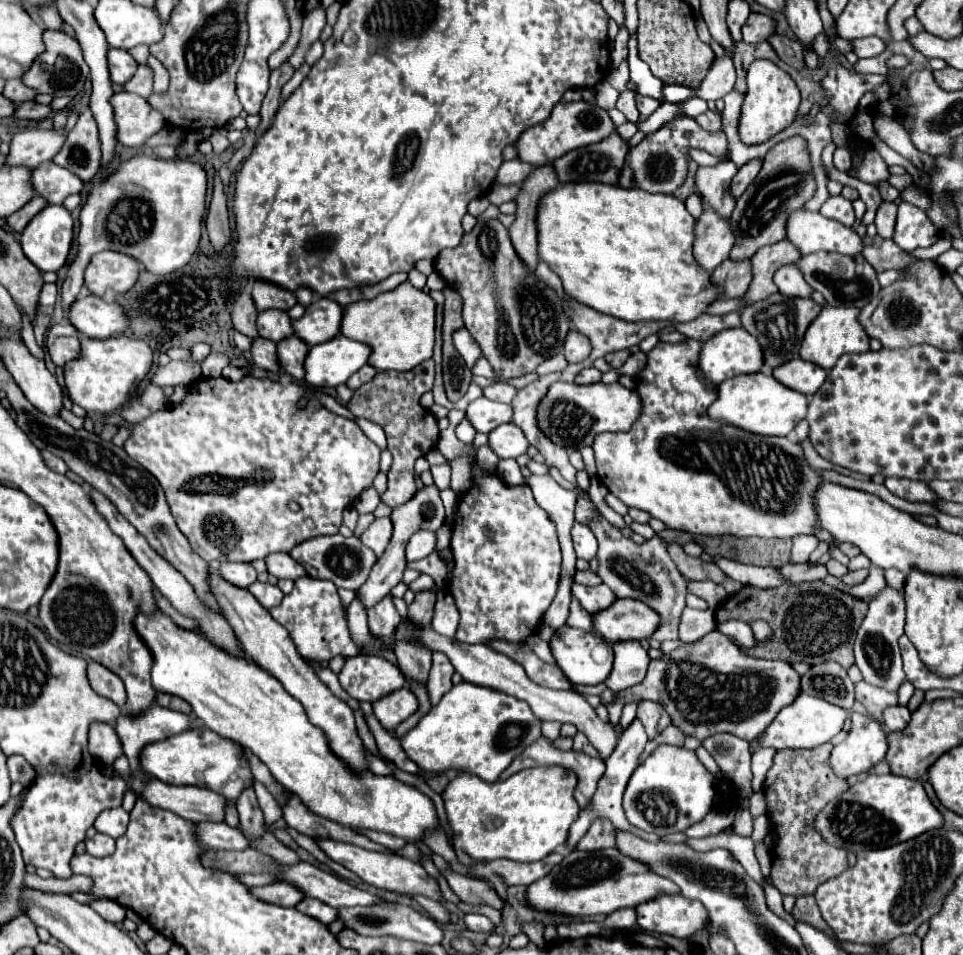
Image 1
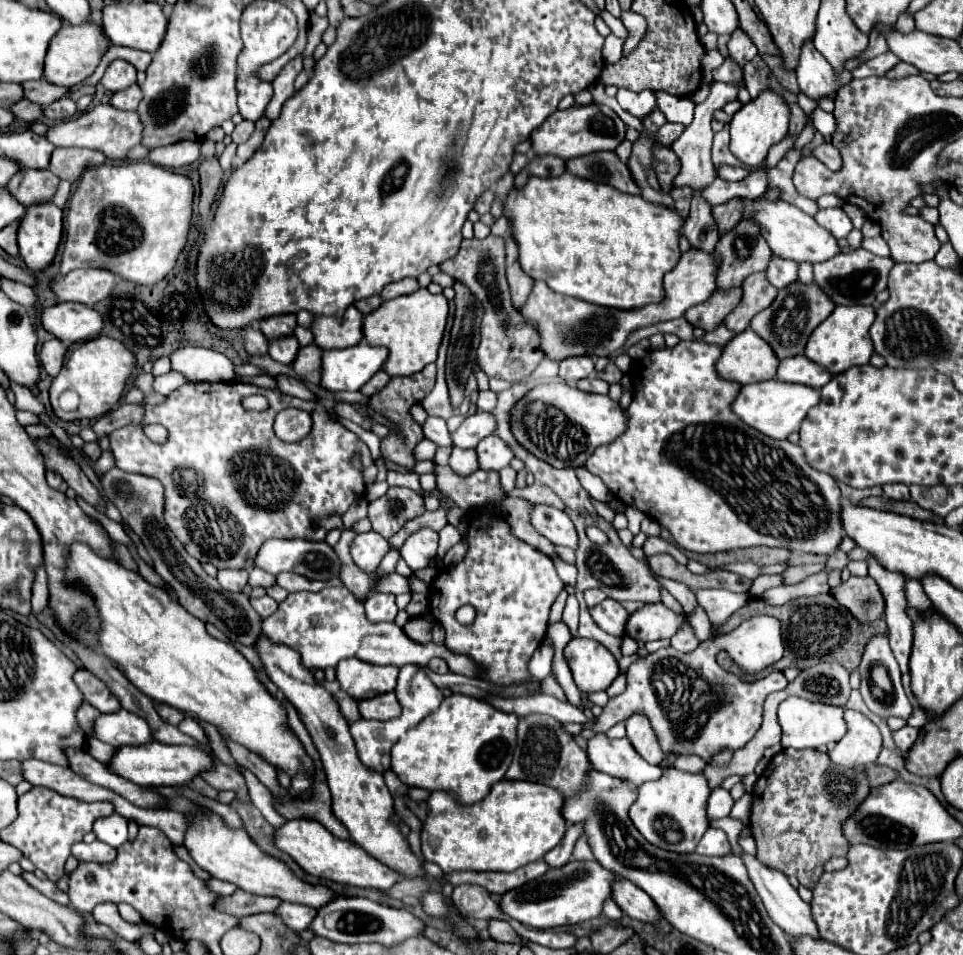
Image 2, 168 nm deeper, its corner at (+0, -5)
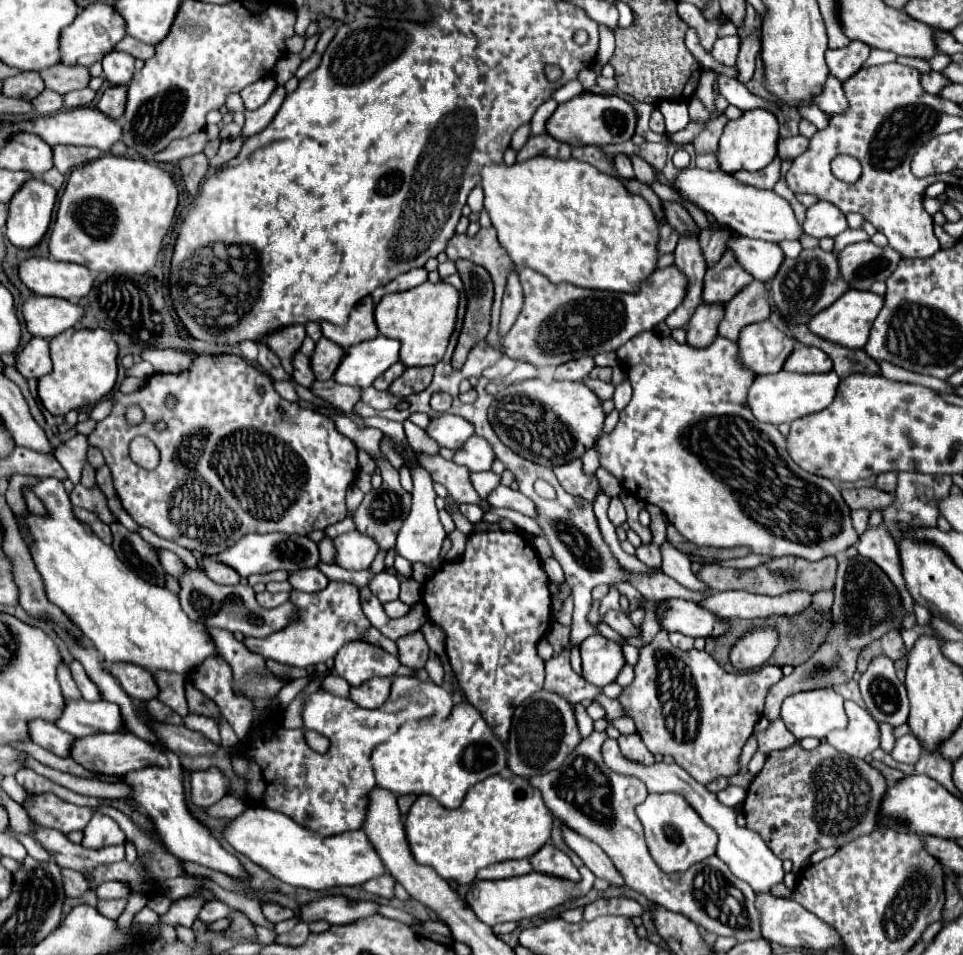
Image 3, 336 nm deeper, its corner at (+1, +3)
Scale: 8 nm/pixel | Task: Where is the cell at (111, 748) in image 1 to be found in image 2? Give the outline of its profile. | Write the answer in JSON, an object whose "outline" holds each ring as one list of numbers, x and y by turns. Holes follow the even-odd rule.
{"outline":[[84,703,84,705,78,709,76,717,78,717,80,727,86,731,86,737,94,737,94,735,92,735,92,723,96,721,98,715,100,715,100,713,98,713,94,707,90,707,90,703]]}

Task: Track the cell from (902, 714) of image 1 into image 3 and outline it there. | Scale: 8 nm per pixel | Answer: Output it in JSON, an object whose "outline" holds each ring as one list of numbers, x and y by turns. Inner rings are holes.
{"outline":[[903,735,901,739,897,739,891,757,895,761,899,761,899,763,915,765,919,761,919,757,921,757,921,745,913,735]]}

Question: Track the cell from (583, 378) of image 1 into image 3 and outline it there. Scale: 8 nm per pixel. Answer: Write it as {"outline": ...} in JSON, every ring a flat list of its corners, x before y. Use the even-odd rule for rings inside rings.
{"outline":[[583,379,583,383,601,399,601,401,607,401,607,399,611,399,613,397,613,391,615,391,615,387,611,385,611,383,605,383,605,381,599,381,599,379]]}

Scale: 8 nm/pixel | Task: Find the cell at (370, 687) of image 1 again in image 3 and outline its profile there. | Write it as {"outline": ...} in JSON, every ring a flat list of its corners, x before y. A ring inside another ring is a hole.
{"outline":[[365,641,345,643,335,657,335,673,349,685,361,685,371,677,391,677,401,667,399,659]]}

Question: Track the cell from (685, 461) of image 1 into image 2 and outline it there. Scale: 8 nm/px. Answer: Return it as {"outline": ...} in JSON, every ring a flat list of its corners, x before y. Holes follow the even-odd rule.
{"outline":[[680,341,676,347,650,351,644,359,636,361,632,367,634,399,632,399,630,407,626,409,626,413,630,417,628,429,614,443,598,447,598,451,594,451,594,455,586,461,586,469,590,473,598,475,604,481,604,485,608,487,608,491,612,493,612,497,622,501,626,507,636,507,644,515,656,519,664,529,670,531,670,535,682,549,696,551,696,553,718,553,718,551,766,545,766,547,786,547,790,551,806,551,806,553,832,553,842,539,842,525,840,525,840,501,842,499,840,499,840,489,838,489,836,481,830,475,814,469,806,461,800,445,794,445,790,441,774,441,774,439,754,431,752,427,746,427,746,423,742,423,730,411,730,403,734,401,734,395,738,393,740,385,718,377,714,363,720,357,720,353,722,353,722,347,718,347,718,345,710,345,704,341]]}

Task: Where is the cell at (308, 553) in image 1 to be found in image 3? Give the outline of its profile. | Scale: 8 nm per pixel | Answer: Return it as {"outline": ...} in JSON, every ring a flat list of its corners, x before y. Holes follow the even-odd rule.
{"outline":[[251,533,251,535,241,537,233,547,225,549,223,553,211,555,209,559,235,569,241,577,249,577,253,573,271,573,271,571,277,571,277,569,299,571,299,569,305,569,305,567,317,567,319,549,311,539,307,539,303,535,281,535,281,533,257,535,257,533]]}

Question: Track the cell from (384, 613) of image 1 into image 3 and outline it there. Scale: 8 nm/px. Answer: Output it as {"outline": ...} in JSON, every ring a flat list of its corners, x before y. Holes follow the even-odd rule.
{"outline":[[379,573,371,579,369,583,369,589,373,591,373,595,381,601,381,603,387,603,387,601,395,601,399,597,399,579,391,573]]}

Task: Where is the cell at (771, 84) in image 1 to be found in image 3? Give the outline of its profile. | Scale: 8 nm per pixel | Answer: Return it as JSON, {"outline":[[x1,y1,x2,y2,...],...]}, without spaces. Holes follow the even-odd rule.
{"outline":[[767,109,745,111,743,117,729,121,725,125,725,131,719,139,719,149,717,149,719,169,727,175,733,175,741,169,759,171,767,167,777,155,777,139,779,139,779,123,771,111]]}

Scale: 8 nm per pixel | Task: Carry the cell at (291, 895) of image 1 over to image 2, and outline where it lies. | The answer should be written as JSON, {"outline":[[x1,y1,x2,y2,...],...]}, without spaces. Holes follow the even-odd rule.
{"outline":[[238,889,234,895,220,899,218,907,222,907,222,911,226,911,226,913,244,917,244,915,252,915,252,913,276,911,280,903,282,901,278,897,260,897,260,895,252,895,248,891]]}

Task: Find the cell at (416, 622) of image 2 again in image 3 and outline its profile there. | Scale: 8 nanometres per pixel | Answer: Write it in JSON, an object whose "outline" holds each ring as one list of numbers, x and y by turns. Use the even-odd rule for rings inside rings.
{"outline":[[419,631,411,633,407,637,401,637,397,641,397,649,399,649,401,665,411,667,411,669,423,669,425,667,429,647,427,647,427,643]]}

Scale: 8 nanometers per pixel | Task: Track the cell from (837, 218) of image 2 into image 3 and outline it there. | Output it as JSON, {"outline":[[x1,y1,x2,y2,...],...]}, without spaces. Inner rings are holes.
{"outline":[[815,203,807,209,807,217,803,221,803,231,809,237,837,237,847,229,847,219,837,207,831,203]]}

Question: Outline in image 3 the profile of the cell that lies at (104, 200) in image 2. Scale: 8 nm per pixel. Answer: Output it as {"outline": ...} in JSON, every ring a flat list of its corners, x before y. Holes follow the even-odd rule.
{"outline":[[103,155,71,171,65,193,59,201,57,219,49,237,49,253,57,261,71,261,93,273,147,273,155,265,161,241,173,223,177,187,169,173,143,159]]}

